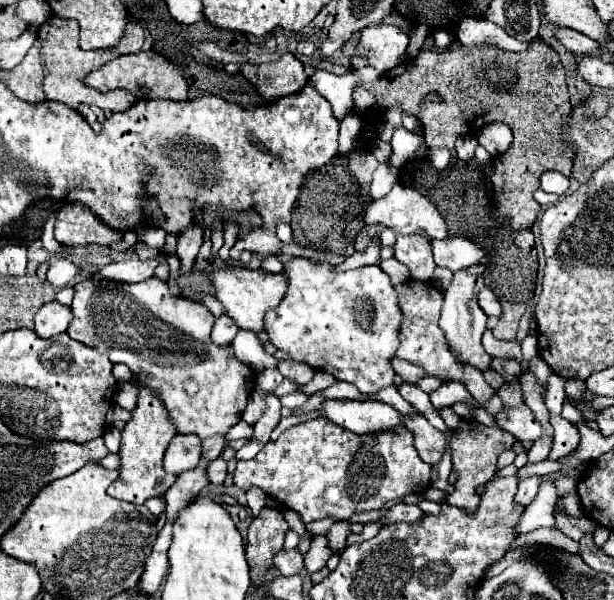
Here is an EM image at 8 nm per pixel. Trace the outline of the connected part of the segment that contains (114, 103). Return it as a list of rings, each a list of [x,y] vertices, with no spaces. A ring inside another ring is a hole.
[[[49,17],[37,33],[41,45],[43,45],[43,57],[45,57],[45,79],[43,79],[43,91],[47,95],[47,99],[51,101],[61,101],[71,109],[77,109],[81,103],[87,105],[95,105],[101,109],[111,109],[111,111],[127,111],[129,107],[133,107],[139,99],[130,92],[122,89],[112,90],[102,93],[99,89],[93,89],[85,83],[87,73],[99,69],[103,63],[127,55],[127,53],[135,53],[141,49],[143,45],[143,29],[137,25],[137,21],[133,25],[127,27],[127,37],[123,37],[123,43],[119,43],[117,47],[111,49],[93,49],[93,51],[83,51],[79,47],[79,23],[75,19],[59,19],[59,17]]]

